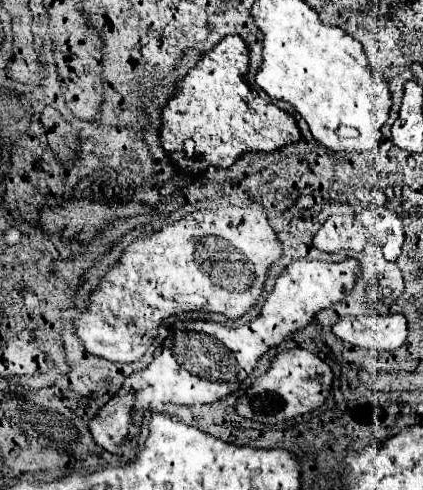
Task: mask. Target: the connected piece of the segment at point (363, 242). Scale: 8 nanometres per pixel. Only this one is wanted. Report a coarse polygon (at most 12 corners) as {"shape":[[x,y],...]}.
{"shape":[[385,207],[333,215],[313,245],[351,249],[397,261],[405,241],[401,219]]}

